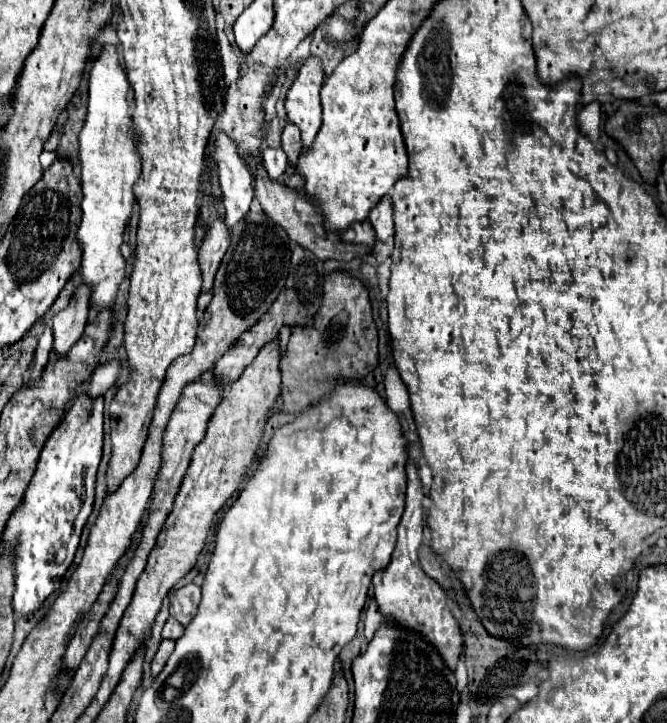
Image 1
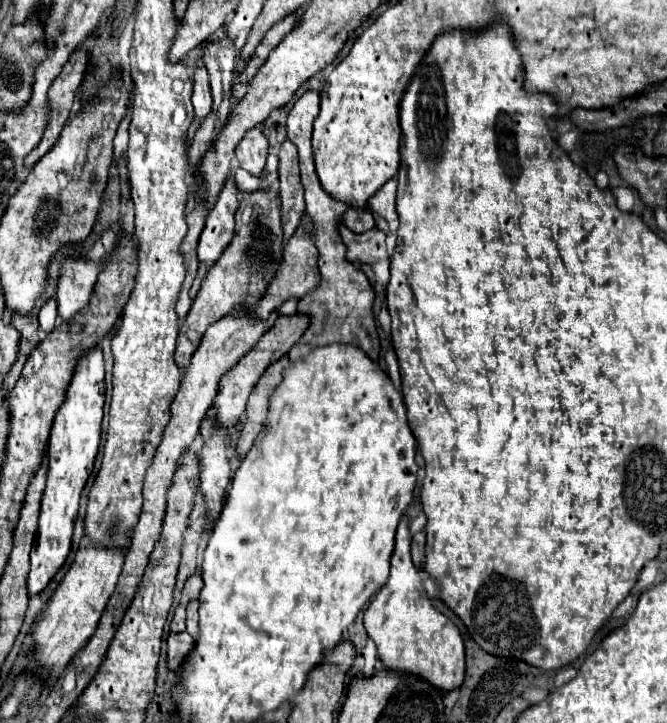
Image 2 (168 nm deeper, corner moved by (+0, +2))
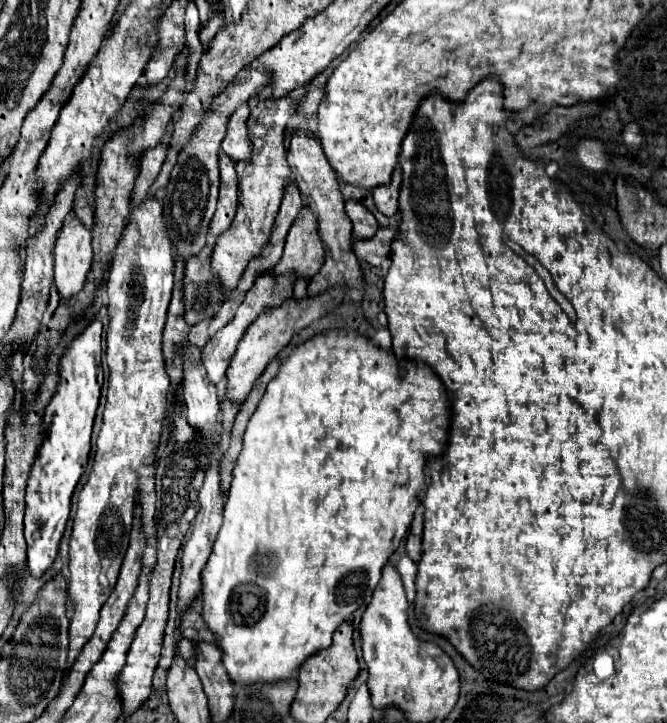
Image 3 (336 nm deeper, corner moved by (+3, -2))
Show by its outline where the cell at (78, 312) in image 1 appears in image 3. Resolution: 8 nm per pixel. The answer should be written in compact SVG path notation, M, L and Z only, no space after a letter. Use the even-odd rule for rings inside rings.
M69 218L55 244L55 286L61 298L71 298L83 290L91 262L91 232L77 218Z

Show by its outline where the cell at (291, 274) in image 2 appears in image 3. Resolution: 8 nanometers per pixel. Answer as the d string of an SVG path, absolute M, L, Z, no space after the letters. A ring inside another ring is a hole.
M305 206L287 234L283 258L273 272L279 276L293 274L295 278L311 280L311 276L315 276L323 264L323 254L325 252L317 234L315 216Z

